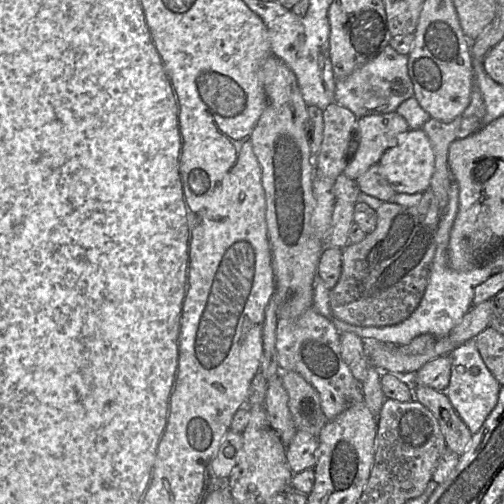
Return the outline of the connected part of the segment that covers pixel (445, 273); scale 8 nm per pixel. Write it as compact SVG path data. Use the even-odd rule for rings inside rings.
M452 181L449 189L449 202L442 212L436 234L436 251L432 262L429 283L423 298L416 310L403 322L384 327L360 327L343 322L336 318L330 309L330 290L325 286L319 274L316 273L313 281L313 308L321 315L330 320L340 333L352 332L363 340L377 340L388 345L408 345L414 338L422 334L432 334L437 339L445 337L456 327L464 315L473 306L475 288L487 280L491 275L499 273L500 269L494 269L483 262L468 271L455 271L447 265L447 250L450 239L450 232L456 218L459 207L459 188L455 181Z

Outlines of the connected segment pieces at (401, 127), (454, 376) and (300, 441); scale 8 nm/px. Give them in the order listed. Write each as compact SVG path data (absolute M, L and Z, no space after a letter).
M397 112L386 114L370 115L359 118L357 121L357 129L353 129L353 151L350 153L349 159L353 159L344 169L343 174L352 180L357 180L371 166L378 164L382 155L389 148L397 145L404 134L410 130L406 120Z
M475 339L468 340L455 348L451 353L451 376L445 391L456 413L466 424L469 431L476 433L486 417L495 407L501 385L496 381L489 369L484 364Z
M297 430L286 448L286 459L293 474L306 469L314 469L318 437L306 431Z

